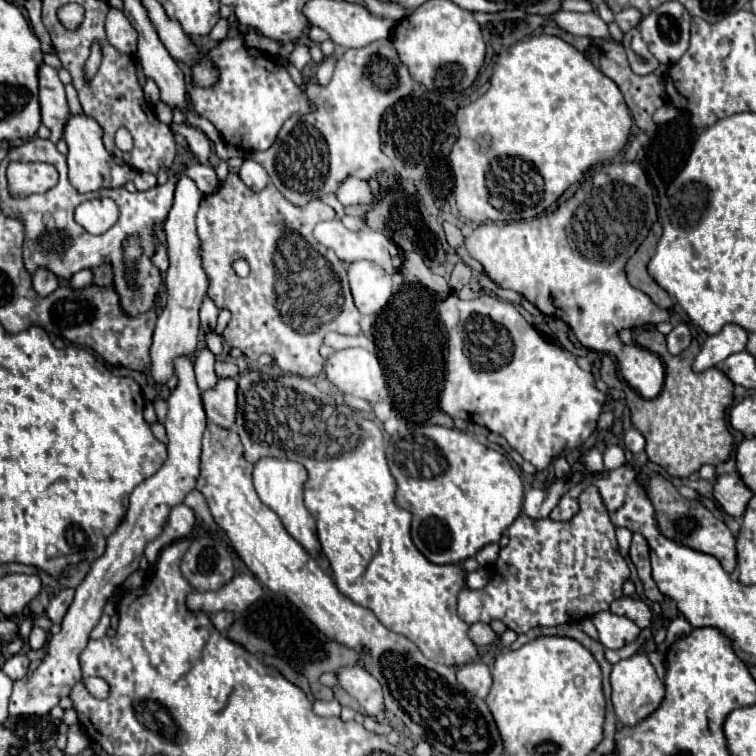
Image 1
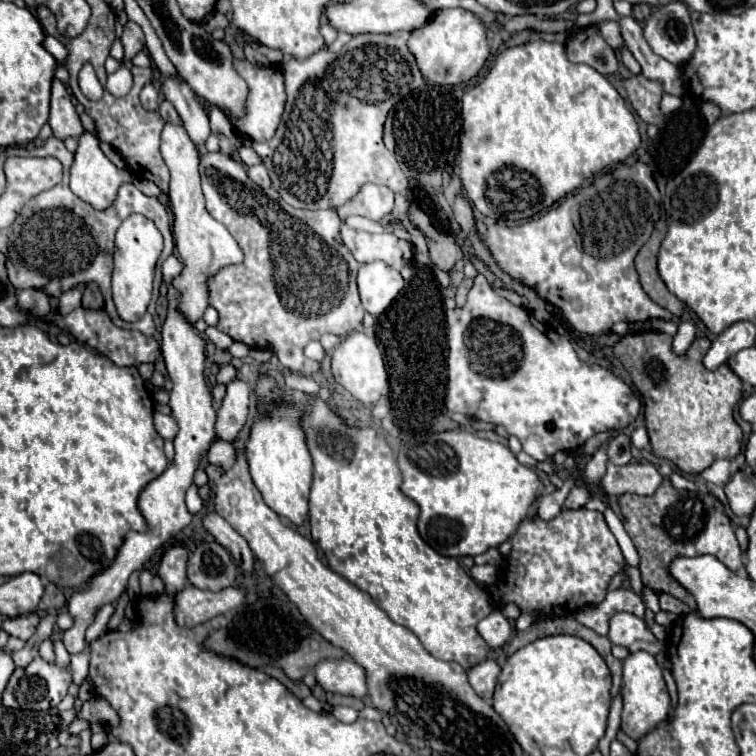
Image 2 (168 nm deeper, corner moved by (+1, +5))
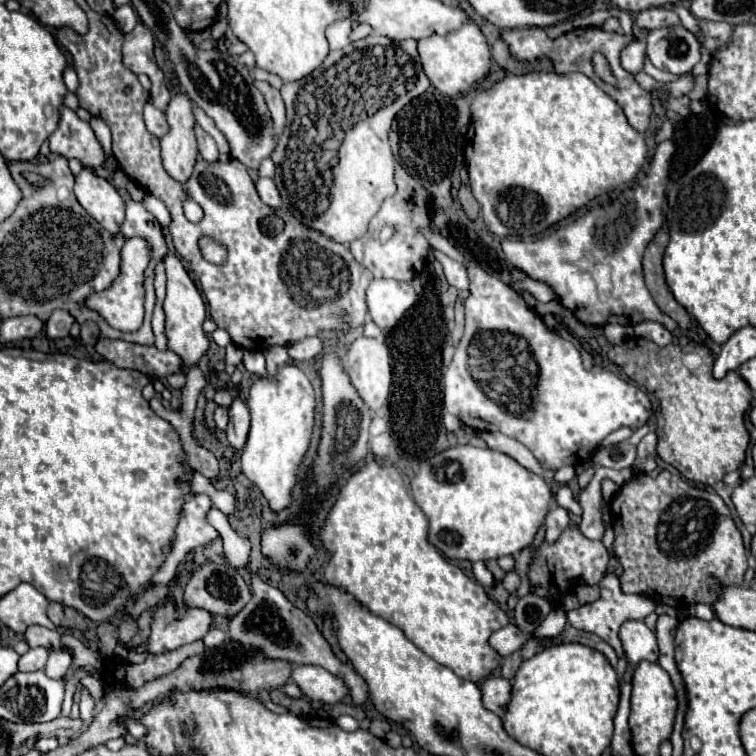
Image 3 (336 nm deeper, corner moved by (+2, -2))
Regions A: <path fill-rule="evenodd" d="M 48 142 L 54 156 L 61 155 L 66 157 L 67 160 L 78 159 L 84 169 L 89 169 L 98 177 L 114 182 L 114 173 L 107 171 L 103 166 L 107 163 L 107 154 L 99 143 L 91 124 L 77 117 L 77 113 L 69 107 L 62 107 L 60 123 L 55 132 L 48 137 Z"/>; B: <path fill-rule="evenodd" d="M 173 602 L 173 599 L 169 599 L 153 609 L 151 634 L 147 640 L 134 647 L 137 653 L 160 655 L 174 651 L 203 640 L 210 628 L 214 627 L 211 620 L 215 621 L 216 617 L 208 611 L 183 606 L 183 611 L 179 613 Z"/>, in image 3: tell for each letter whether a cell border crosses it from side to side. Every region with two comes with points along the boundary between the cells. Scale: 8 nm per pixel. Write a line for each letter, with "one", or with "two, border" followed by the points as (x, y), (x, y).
A: one
B: one

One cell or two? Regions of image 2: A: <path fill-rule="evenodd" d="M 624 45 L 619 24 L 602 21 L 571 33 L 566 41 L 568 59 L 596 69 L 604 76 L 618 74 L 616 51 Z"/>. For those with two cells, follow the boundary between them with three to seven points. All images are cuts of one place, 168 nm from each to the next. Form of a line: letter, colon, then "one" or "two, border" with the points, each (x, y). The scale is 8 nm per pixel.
A: two, border (593, 25), (597, 33), (616, 50)

